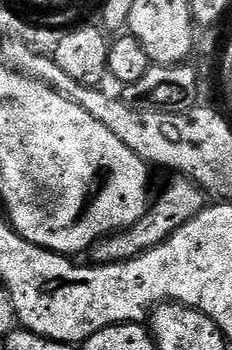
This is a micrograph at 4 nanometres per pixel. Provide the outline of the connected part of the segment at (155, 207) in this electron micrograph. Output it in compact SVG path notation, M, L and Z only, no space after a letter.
M179 175L174 178L175 182L160 195L152 200L147 206L147 214L135 225L119 232L111 234L110 237L100 237L89 250L89 257L96 265L108 265L118 261L128 261L144 253L146 249L152 249L159 245L166 237L171 235L177 227L181 227L189 219L193 219L205 207L204 190L200 189L194 181Z

